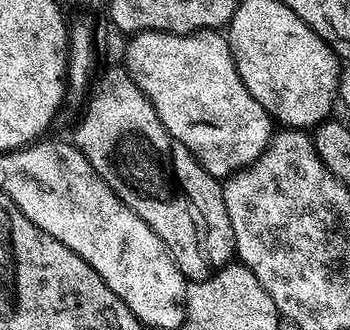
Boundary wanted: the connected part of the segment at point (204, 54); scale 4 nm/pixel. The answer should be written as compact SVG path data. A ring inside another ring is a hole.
M143 29L140 33L133 33L127 38L128 46L124 49L123 68L128 70L128 74L134 79L134 83L146 95L146 99L150 99L150 103L154 107L154 111L158 111L158 119L162 119L162 123L166 127L166 131L170 131L170 135L174 139L178 139L178 143L182 143L196 156L196 162L208 172L211 177L217 179L227 179L236 173L239 169L244 169L247 165L253 165L258 159L258 155L262 155L262 151L267 147L268 142L272 140L274 132L274 122L269 117L268 112L262 107L262 103L258 103L258 99L254 99L254 95L250 95L250 91L246 91L246 87L242 83L242 79L236 70L236 64L232 58L232 52L228 46L227 36L223 32L215 29L200 29L196 33L163 33L158 29Z

